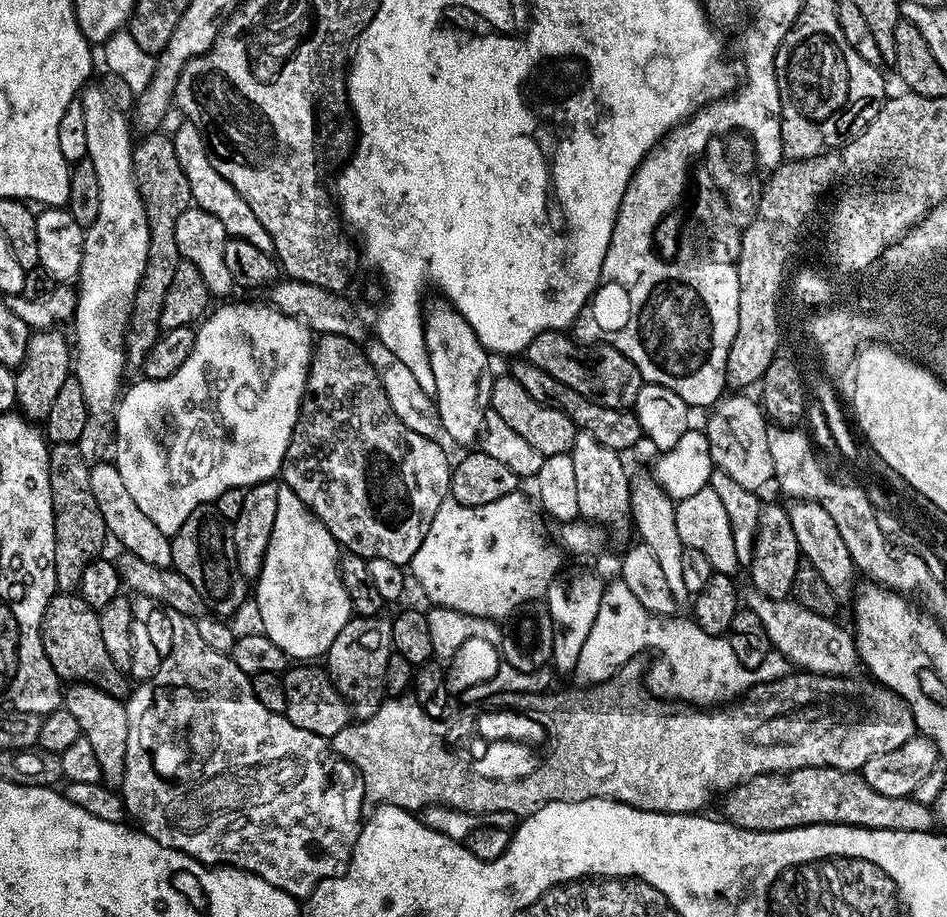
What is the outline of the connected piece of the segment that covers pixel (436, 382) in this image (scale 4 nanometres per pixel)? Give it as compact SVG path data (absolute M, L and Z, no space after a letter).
M437 298L432 305L430 304L427 305L424 312L424 350L428 354L428 365L432 371L434 403L436 412L440 415L440 426L443 435L445 437L448 435L454 443L475 445L480 435L484 416L489 412L492 402L494 372L488 369L490 353L478 342L470 322L466 322L466 318L462 318L462 314L457 308L453 308L443 298Z

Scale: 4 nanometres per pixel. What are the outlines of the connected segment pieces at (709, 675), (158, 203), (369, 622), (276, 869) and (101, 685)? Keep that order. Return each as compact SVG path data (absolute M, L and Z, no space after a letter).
M619 578L613 580L613 584L609 583L605 587L596 620L586 638L584 649L581 650L581 657L578 658L574 676L575 679L580 679L581 685L591 686L610 679L619 666L632 660L634 656L647 653L646 650L656 652L656 661L653 664L651 661L646 668L647 689L653 695L671 701L688 700L684 702L692 706L724 706L743 697L757 683L757 673L738 662L738 654L734 654L730 642L724 636L706 634L706 630L699 628L691 619L679 620L679 615L676 614L659 616L646 610L646 606L642 606L642 602L634 598L630 586L626 586Z
M157 130L145 135L144 141L137 143L132 150L134 178L140 191L140 197L146 210L148 229L150 230L150 250L148 265L140 279L136 296L132 299L132 313L128 315L128 331L124 333L124 351L129 369L143 369L146 354L150 354L150 346L160 336L160 315L162 302L166 298L166 290L170 290L170 282L174 279L174 270L178 270L182 259L178 250L174 228L178 222L178 214L182 214L192 204L190 182L186 182L186 174L182 174L182 166L178 166L178 154L174 154L174 142L171 135Z
M381 614L374 617L353 615L351 620L338 630L338 638L326 653L326 671L334 682L338 694L347 702L351 715L356 718L372 716L386 699L384 679L387 663L394 653L392 644L393 621Z
M168 612L170 626L174 626L174 646L170 646L170 654L166 654L158 666L158 670L143 681L147 688L158 688L158 694L188 694L188 708L194 708L194 754L184 756L184 760L194 760L192 770L184 770L182 774L134 774L132 770L124 775L122 795L127 815L137 820L139 827L150 838L154 838L164 848L173 848L209 866L231 866L245 868L256 876L261 876L270 886L280 888L286 894L297 898L307 898L310 893L331 876L339 877L347 869L352 859L352 847L360 833L362 812L356 804L348 801L344 792L328 792L328 756L330 744L325 737L315 736L310 730L302 730L290 723L287 715L272 713L254 698L251 679L232 661L231 655L206 646L205 640L198 634L198 626L193 617L186 614Z
M57 591L46 606L40 637L46 658L50 658L50 666L54 666L61 681L89 684L111 696L124 698L129 695L130 680L125 669L114 666L110 654L106 654L106 646L102 646L99 611L76 592Z

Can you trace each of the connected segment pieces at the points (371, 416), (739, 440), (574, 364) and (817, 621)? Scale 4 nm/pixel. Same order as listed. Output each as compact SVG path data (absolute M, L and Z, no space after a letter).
M338 334L321 335L314 344L312 365L308 368L308 381L304 387L304 400L300 403L298 422L294 426L290 446L284 455L282 480L287 488L294 490L294 494L298 494L298 498L302 498L304 505L320 519L326 526L326 530L330 530L330 534L341 549L361 556L366 561L374 558L386 558L386 562L408 566L411 565L418 546L422 546L422 542L430 530L430 522L434 522L434 514L438 514L438 506L442 506L442 502L449 499L450 496L453 465L450 460L448 464L448 456L444 453L443 446L436 443L440 442L431 436L423 436L410 430L401 422L398 414L394 414L380 376L376 373L376 368L370 366L367 351L359 343L351 341L350 338L339 337Z
M748 394L725 395L711 409L712 417L708 420L706 431L713 465L746 486L746 490L759 493L763 484L771 485L774 480L768 441L770 421L765 416L763 407L753 397L752 400Z
M564 330L535 336L527 346L526 359L538 366L538 370L546 370L550 378L558 378L558 382L570 386L570 390L578 390L582 398L607 408L625 407L633 399L634 390L642 383L640 372L618 349L606 342L582 344Z
M755 590L749 591L746 608L762 622L762 628L768 635L768 643L776 648L797 669L818 676L848 676L858 668L856 642L851 631L848 632L831 616L814 614L814 610L806 610L806 606L797 604L795 599L775 600L766 598L766 594Z

